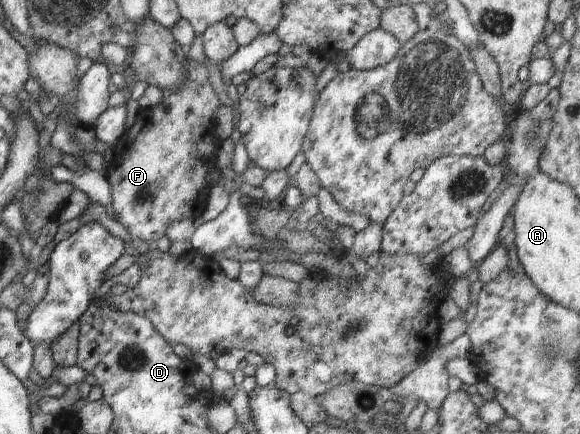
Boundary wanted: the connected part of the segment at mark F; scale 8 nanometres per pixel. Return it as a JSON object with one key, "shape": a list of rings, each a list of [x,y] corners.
{"shape":[[[186,57],[185,82],[181,83],[178,91],[162,90],[162,101],[149,109],[141,109],[132,127],[124,133],[106,174],[111,187],[115,217],[133,238],[155,245],[156,241],[165,235],[171,223],[203,214],[209,191],[214,185],[212,181],[207,180],[213,163],[210,159],[206,159],[206,163],[202,161],[198,145],[204,137],[204,129],[212,129],[212,121],[215,121],[212,135],[219,138],[216,133],[216,112],[220,106],[218,94],[214,92],[210,82],[208,68],[202,61],[197,62]]]}

